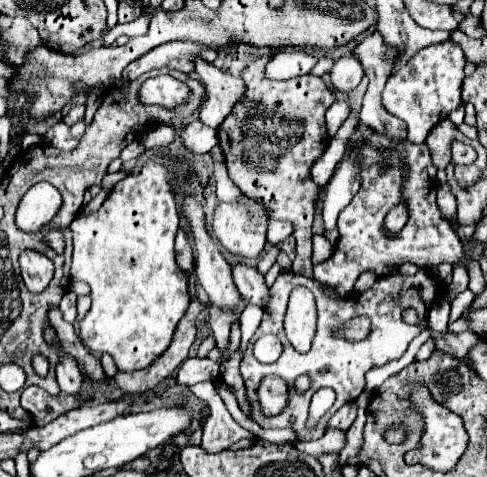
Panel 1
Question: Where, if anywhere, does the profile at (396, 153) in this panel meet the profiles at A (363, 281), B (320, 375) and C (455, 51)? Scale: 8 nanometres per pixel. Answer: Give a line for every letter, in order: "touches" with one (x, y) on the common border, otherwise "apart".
A: touches (360, 274)
B: touches (425, 268)
C: touches (413, 141)

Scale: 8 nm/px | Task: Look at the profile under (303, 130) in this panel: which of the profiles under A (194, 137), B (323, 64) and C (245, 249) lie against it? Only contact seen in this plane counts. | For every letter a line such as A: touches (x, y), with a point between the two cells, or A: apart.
A: touches (217, 136)
B: touches (315, 75)
C: touches (258, 203)

